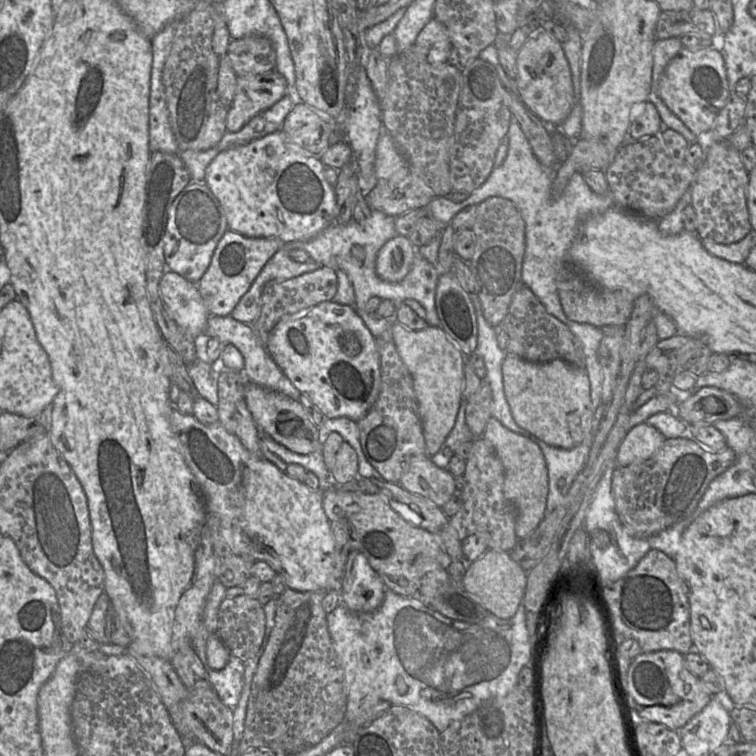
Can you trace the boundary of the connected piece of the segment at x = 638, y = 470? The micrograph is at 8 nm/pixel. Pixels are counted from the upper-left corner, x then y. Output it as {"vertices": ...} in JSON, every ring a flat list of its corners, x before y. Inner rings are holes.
{"vertices":[[694,438,666,439,650,458,616,467,612,493,623,528,637,538,648,538,687,519,696,509,713,479,727,470,736,455,730,448,712,452]]}

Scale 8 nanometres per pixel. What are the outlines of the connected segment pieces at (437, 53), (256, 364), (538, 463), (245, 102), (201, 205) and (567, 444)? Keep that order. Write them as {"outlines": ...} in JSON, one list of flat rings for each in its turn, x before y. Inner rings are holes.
{"outlines":[[[435,18,425,25,414,45,422,51,427,62,432,65,446,63,452,49,445,26]],[[210,315,203,334,209,338,218,339,225,344,234,345,244,358,243,373,249,382,253,382,263,388,279,392,294,400,298,400,300,392,294,387,291,381,284,375,274,360,259,340,252,325,239,322,231,316]],[[493,416,488,420,481,438,493,445,503,464,505,473,503,494,516,510,515,534,518,539,526,538,546,515,549,485,543,452,536,443,512,432]],[[275,69,260,75,237,77,235,95,226,117,229,132,239,131,255,115,286,95,286,80]],[[190,182,169,208,164,236,167,269,197,284,207,270,219,240,228,229,224,210,209,187,204,182]],[[506,353,502,362,502,376,505,397,518,426,546,444,562,449,572,449,588,437,593,437,590,381,585,368,575,367,562,359,532,363,514,354]]]}

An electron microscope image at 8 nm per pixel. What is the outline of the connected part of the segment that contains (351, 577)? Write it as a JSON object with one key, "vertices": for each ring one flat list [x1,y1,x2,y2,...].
{"vertices":[[351,550,341,582,342,604,356,613,372,613,382,604,386,587,367,558]]}

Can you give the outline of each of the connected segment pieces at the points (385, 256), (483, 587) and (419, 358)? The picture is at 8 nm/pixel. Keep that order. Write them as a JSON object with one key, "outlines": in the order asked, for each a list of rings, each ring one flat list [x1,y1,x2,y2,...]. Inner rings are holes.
{"outlines":[[[396,235,378,251,376,273,385,281,399,282,409,272,416,248,405,236]],[[488,549,482,557,467,563,467,572,462,579,463,587,474,595,489,613,501,619,509,619,516,614,523,601,527,573,510,553]],[[395,322,391,329,397,352,413,379,427,455,431,457,438,452,455,424,462,400,466,356,441,327,428,326,413,331]]]}

